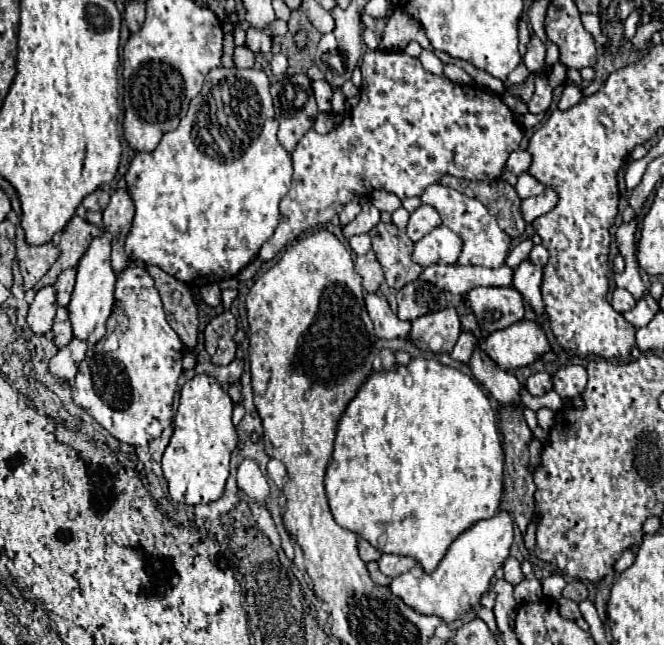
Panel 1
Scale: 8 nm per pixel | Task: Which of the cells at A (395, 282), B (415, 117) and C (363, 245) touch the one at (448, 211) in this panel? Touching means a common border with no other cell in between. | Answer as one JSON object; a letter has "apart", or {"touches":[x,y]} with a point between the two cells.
{"A":"apart","B":{"touches":[428,186]},"C":"apart"}

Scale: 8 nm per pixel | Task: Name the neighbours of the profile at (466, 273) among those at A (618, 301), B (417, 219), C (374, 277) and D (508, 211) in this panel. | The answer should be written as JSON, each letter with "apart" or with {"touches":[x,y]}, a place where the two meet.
{"A":"apart","B":"apart","C":"apart","D":"apart"}

